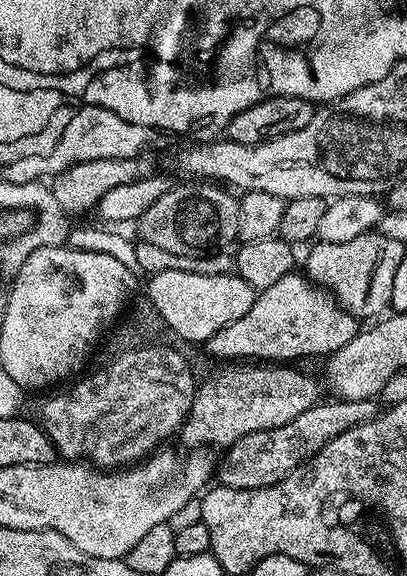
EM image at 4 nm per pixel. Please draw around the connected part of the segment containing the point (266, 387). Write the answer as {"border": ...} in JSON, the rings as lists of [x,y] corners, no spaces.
{"border":[[[238,363],[233,367],[223,368],[226,369],[223,373],[216,374],[217,372],[215,372],[213,375],[207,376],[202,386],[196,391],[190,413],[182,424],[180,438],[182,437],[183,443],[190,445],[186,447],[194,451],[210,447],[206,445],[229,447],[252,431],[280,427],[292,419],[296,419],[296,415],[308,411],[308,407],[317,405],[320,400],[317,383],[308,374],[301,373],[300,370],[294,368],[298,367],[291,367],[286,363]]]}

